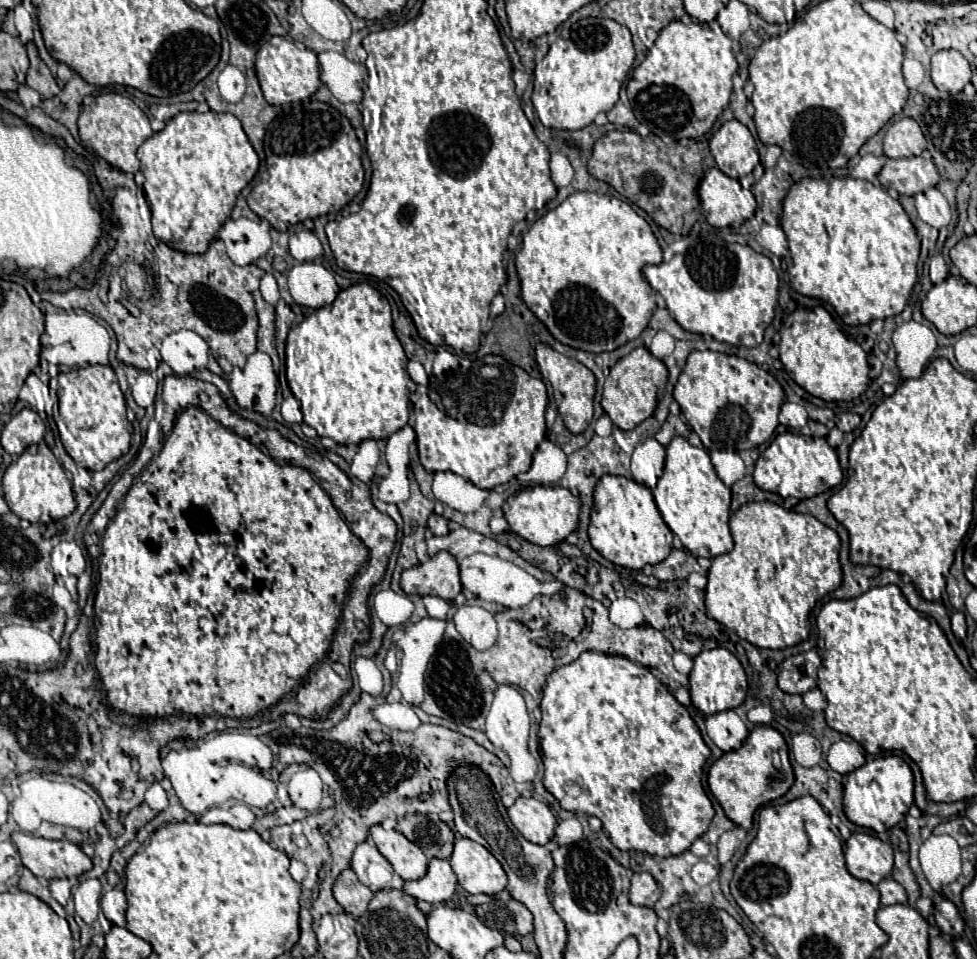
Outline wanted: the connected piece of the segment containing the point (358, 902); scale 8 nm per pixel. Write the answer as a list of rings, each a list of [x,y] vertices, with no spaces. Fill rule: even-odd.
[[[344,869],[338,875],[338,879],[332,887],[332,893],[334,893],[334,899],[344,907],[344,911],[354,917],[360,917],[368,909],[368,903],[374,895],[366,885],[362,885],[358,881],[358,877],[352,869]]]

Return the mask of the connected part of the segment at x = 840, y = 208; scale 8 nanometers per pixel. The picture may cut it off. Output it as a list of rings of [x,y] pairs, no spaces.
[[[804,177],[788,189],[780,223],[790,247],[790,285],[798,293],[830,303],[846,325],[866,325],[874,319],[894,317],[906,307],[916,285],[920,239],[902,205],[882,187],[852,177],[834,177],[832,181]]]

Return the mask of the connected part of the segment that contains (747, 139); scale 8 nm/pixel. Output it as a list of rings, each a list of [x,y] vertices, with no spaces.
[[[736,119],[726,121],[712,135],[710,151],[716,159],[716,167],[732,179],[740,179],[752,173],[760,161],[752,133]]]

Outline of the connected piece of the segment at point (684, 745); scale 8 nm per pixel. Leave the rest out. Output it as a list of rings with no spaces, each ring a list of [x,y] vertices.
[[[586,651],[576,661],[564,665],[564,667],[558,667],[556,671],[552,671],[548,675],[548,683],[544,687],[544,697],[540,703],[540,711],[542,711],[542,719],[540,719],[540,729],[538,729],[538,741],[540,741],[540,749],[542,749],[542,763],[546,769],[544,771],[544,787],[560,801],[562,809],[572,811],[572,813],[584,813],[584,815],[598,817],[602,821],[604,831],[610,835],[610,841],[622,851],[644,851],[648,855],[672,857],[672,855],[680,855],[682,851],[690,849],[694,839],[706,833],[706,829],[714,817],[712,801],[708,799],[708,795],[702,787],[702,773],[704,773],[706,759],[710,757],[710,749],[704,743],[700,729],[696,727],[696,723],[690,717],[690,713],[686,711],[686,707],[682,707],[676,701],[672,691],[664,683],[660,683],[650,673],[650,669],[638,667],[632,661],[628,661],[626,657],[618,657],[618,655],[612,657],[612,655],[604,655],[598,651]]]

